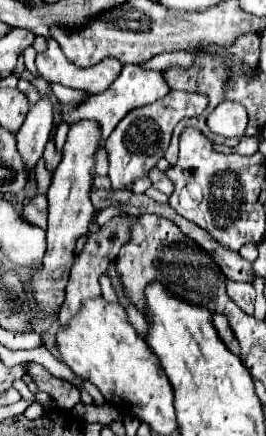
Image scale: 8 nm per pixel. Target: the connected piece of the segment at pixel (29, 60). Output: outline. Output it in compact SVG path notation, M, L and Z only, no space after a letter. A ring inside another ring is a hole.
M33 45L26 48L25 51L23 52L25 68L28 71L30 71L34 77L39 75L37 68L36 68L36 65L35 65L36 55L37 55L37 53L36 53Z

